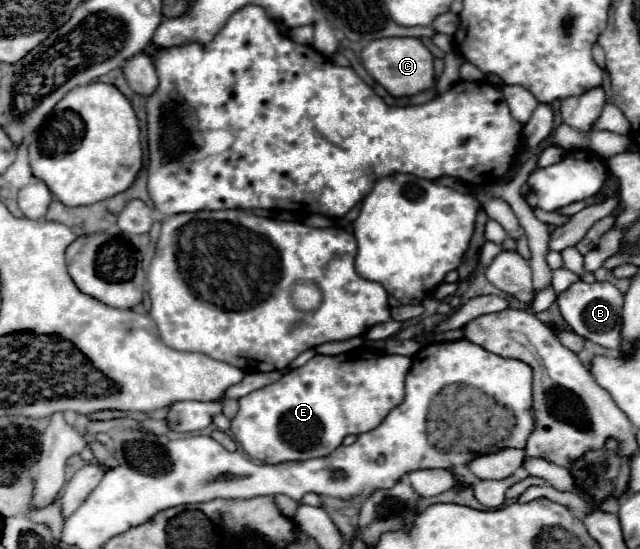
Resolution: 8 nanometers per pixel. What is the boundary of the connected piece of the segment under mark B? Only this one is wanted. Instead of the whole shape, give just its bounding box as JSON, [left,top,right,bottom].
[557,283,623,351]

